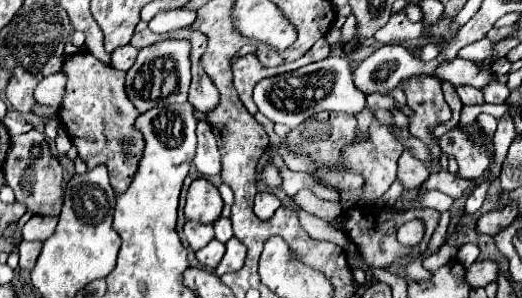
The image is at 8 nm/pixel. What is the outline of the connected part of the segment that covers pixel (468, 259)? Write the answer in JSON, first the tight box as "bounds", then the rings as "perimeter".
{"bounds":[456,243,479,268],"perimeter":[[[467,243],[459,248],[456,258],[465,268],[468,268],[477,260],[479,253],[477,245]]]}

